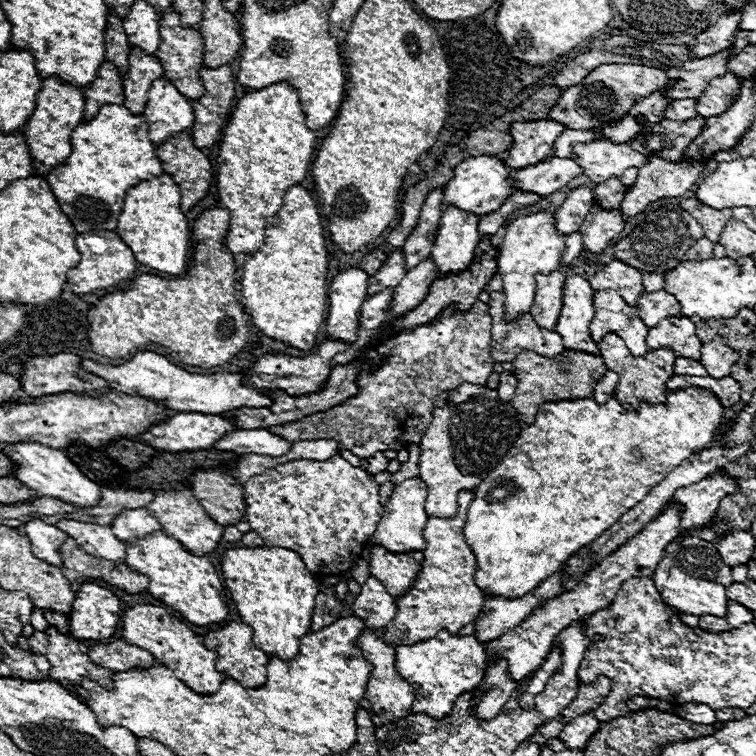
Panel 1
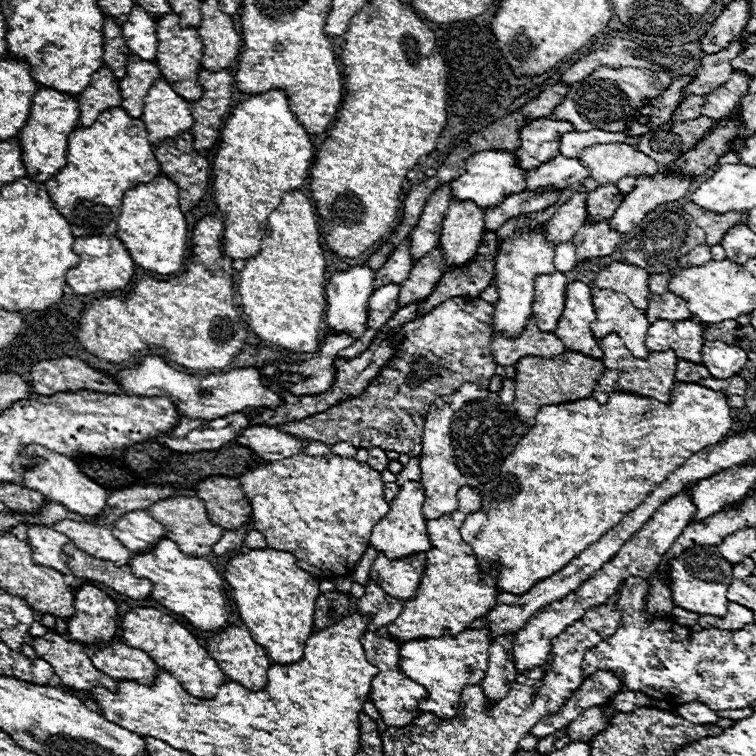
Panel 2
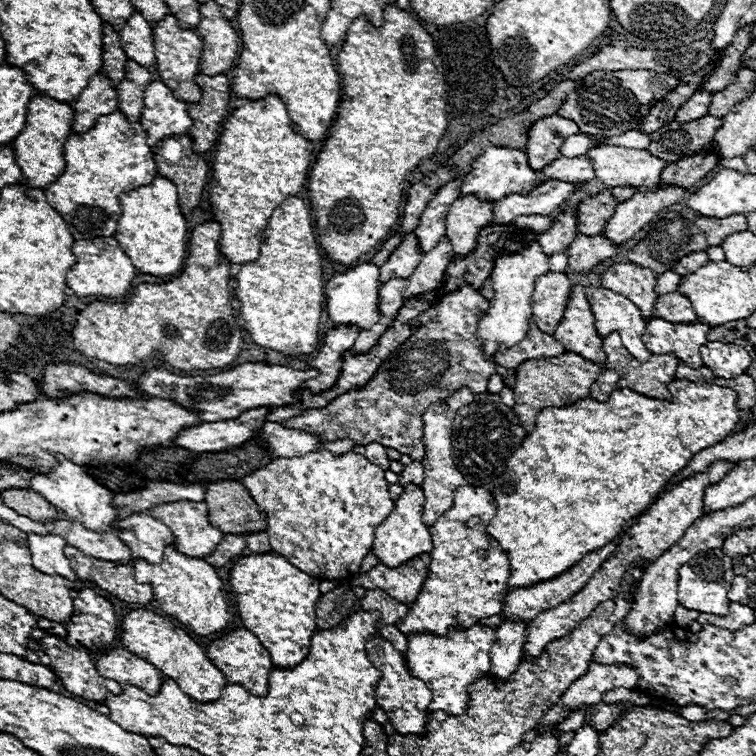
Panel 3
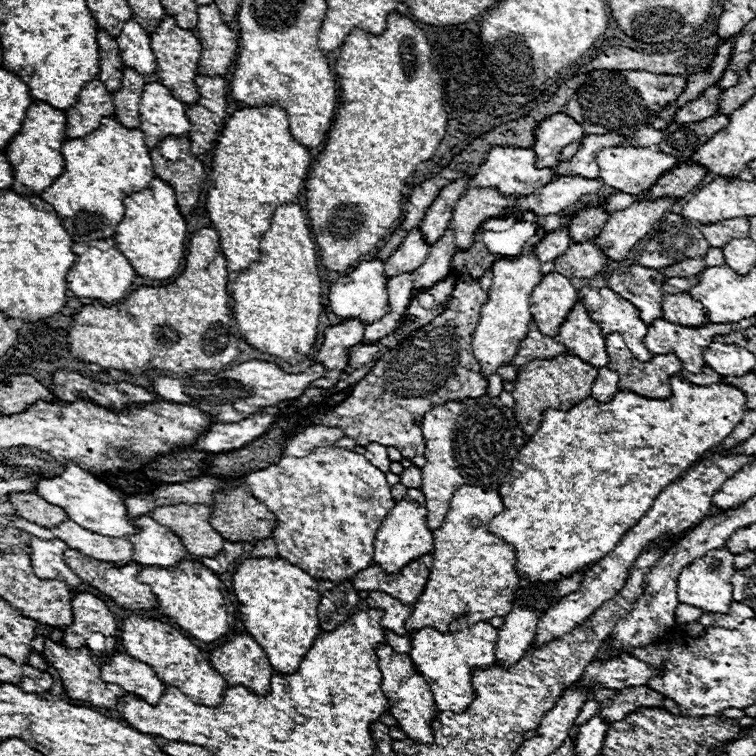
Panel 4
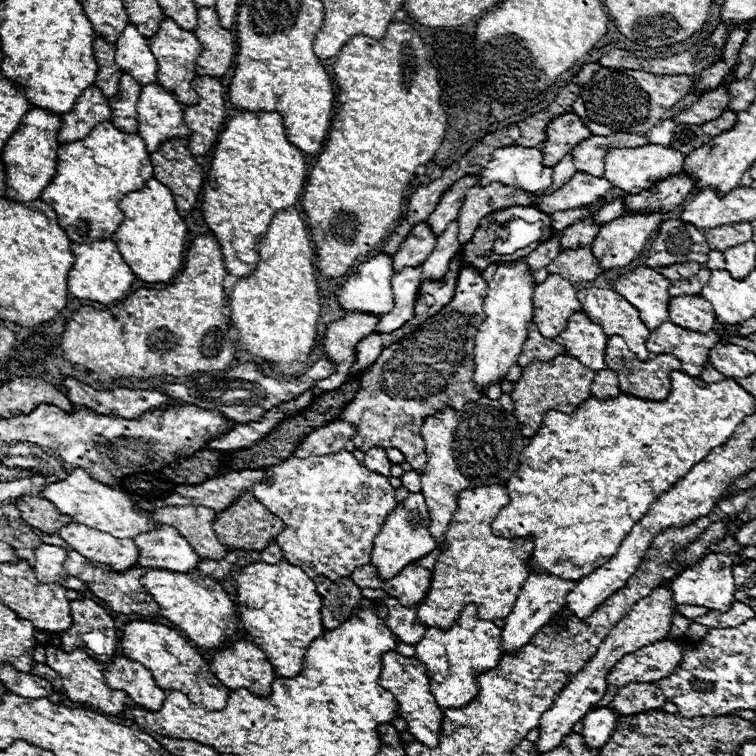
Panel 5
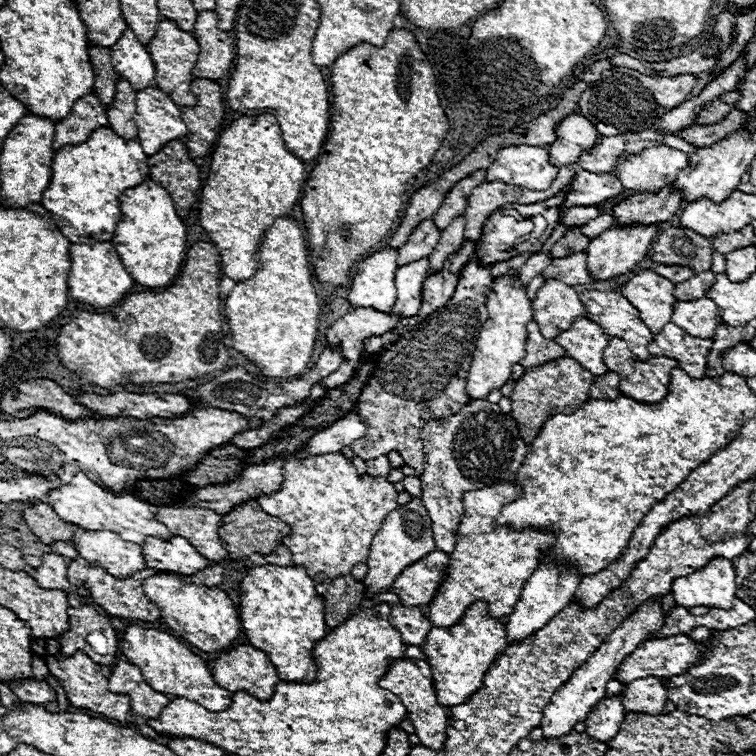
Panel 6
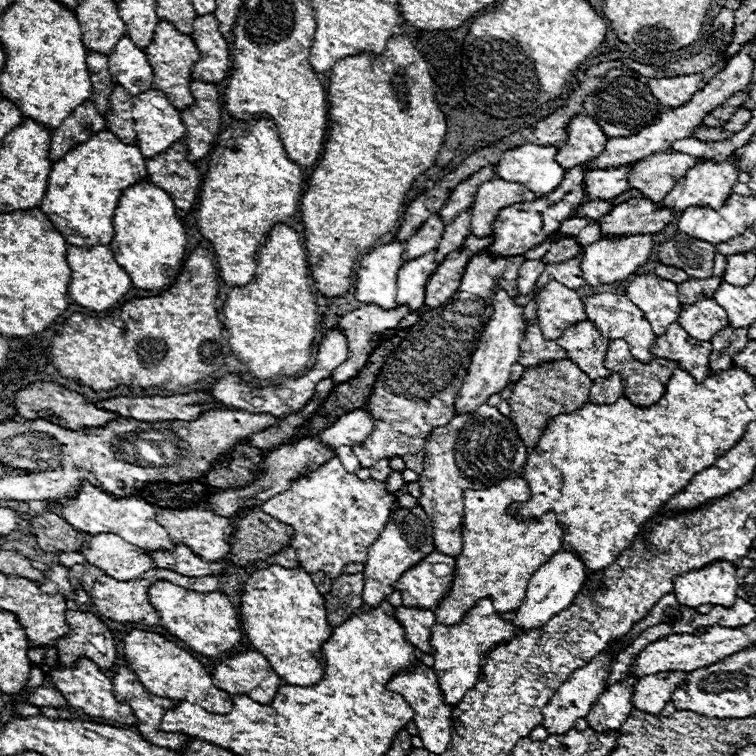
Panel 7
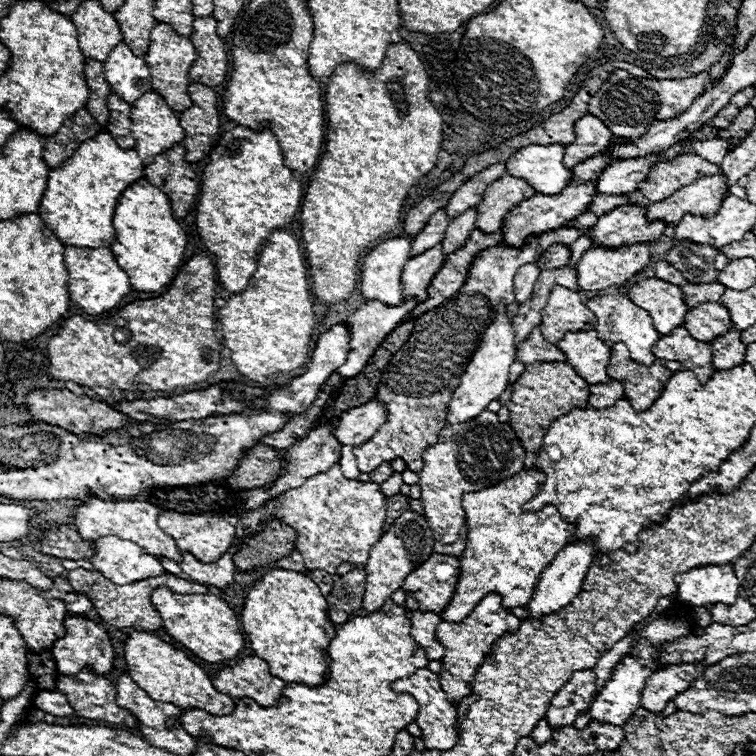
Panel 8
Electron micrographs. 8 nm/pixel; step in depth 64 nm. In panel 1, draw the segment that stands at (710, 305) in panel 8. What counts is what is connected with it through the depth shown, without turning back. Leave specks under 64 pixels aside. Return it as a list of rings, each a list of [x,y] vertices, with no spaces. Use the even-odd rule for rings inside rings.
[[[664,290],[644,292],[644,296],[638,298],[636,308],[640,310],[640,316],[642,316],[642,320],[648,328],[654,328],[662,318],[682,316],[678,300],[674,296],[670,296],[668,292],[664,292]]]

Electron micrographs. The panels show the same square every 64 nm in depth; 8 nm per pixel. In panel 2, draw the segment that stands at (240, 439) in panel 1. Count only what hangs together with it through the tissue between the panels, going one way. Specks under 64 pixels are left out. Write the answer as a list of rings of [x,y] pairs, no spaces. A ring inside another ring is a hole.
[[[250,426],[242,436],[238,436],[236,444],[242,444],[244,448],[250,448],[256,456],[260,456],[266,462],[290,458],[306,446],[308,440],[298,440],[294,436],[288,436],[274,426]]]

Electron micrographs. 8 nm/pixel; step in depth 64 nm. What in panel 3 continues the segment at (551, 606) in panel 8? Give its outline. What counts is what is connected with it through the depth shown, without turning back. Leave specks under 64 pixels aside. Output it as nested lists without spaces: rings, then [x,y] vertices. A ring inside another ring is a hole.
[[[504,622],[496,628],[498,640],[494,640],[494,648],[490,648],[494,668],[490,668],[488,674],[494,676],[494,680],[498,680],[498,686],[502,684],[502,680],[508,680],[508,676],[512,676],[518,670],[526,626],[526,622]]]

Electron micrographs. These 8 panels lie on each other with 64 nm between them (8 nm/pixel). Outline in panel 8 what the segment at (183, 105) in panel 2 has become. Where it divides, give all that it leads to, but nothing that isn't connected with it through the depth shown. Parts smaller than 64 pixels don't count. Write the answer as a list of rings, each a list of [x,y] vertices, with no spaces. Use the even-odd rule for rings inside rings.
[[[146,92],[142,94],[134,104],[132,104],[132,132],[136,134],[134,140],[136,140],[136,150],[138,150],[138,156],[142,158],[144,164],[150,164],[154,160],[156,154],[162,154],[164,150],[172,148],[174,144],[178,144],[182,138],[184,138],[184,128],[180,126],[180,120],[178,120],[178,112],[174,112],[166,102],[164,98],[158,94],[158,92]]]

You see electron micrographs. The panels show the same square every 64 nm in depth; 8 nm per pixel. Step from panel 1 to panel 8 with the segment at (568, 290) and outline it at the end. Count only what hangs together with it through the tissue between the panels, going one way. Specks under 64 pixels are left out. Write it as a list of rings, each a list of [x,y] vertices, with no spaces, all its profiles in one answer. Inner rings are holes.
[[[594,330],[566,332],[564,340],[558,342],[558,348],[566,352],[566,360],[588,384],[610,382],[610,376],[606,374],[606,364],[612,344],[600,340]]]

